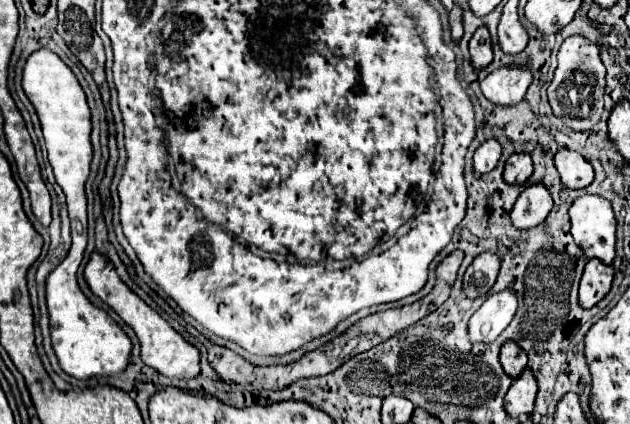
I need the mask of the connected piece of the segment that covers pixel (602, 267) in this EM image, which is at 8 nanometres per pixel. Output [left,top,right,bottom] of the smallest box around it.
[580,260,614,308]

